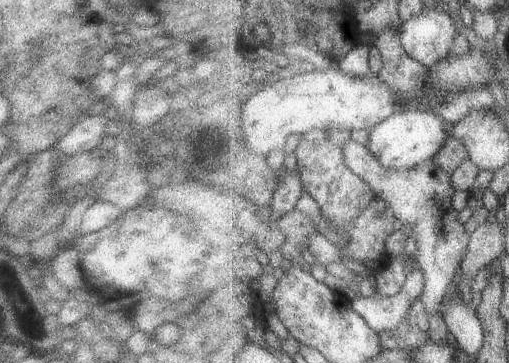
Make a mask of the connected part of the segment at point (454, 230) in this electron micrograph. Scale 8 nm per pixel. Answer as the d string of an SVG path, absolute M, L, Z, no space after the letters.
M354 139L348 142L348 145L344 145L344 156L347 160L347 167L351 168L356 175L362 177L372 187L372 191L388 205L388 209L394 212L396 219L405 225L413 239L416 240L414 257L420 271L422 271L422 275L424 275L424 291L422 291L420 301L424 303L424 309L428 313L428 323L430 323L430 329L428 329L429 340L434 341L434 343L446 343L446 337L448 337L450 331L443 317L443 304L452 283L460 273L462 259L464 259L472 239L472 233L466 231L465 223L458 219L459 212L451 205L451 197L454 195L455 190L454 185L452 185L452 175L448 171L444 171L444 167L436 167L436 163L430 159L411 170L396 170L384 167L365 145L354 141Z

